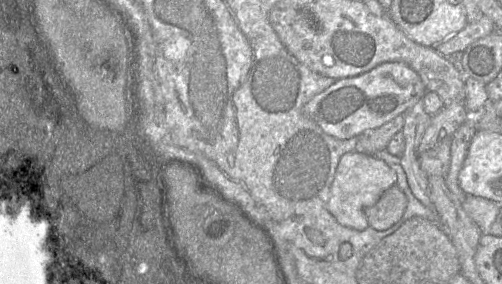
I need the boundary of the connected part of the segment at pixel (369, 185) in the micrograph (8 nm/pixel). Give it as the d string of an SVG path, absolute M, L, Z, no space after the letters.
M357 150L345 153L339 160L330 187L327 209L341 225L364 230L369 226L366 210L396 182L396 172L382 159Z

